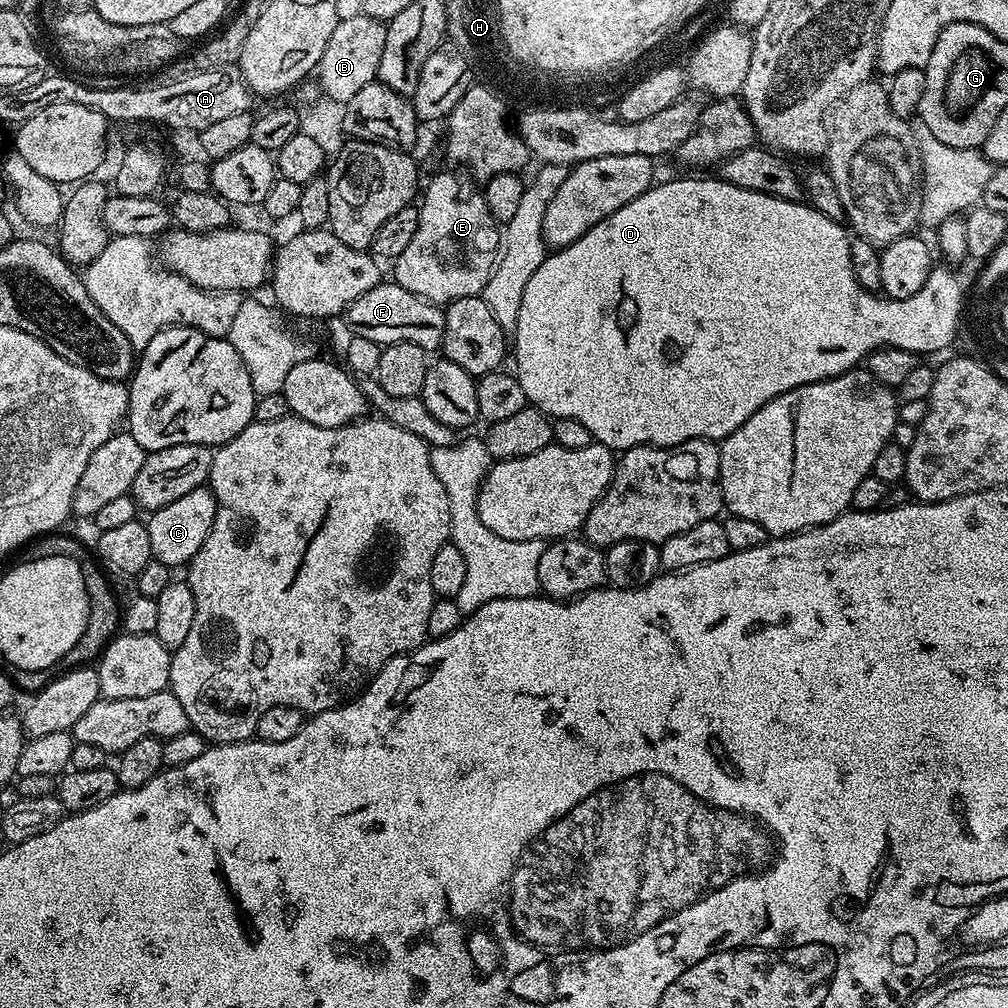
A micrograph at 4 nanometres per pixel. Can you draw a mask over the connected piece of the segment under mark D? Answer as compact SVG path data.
M713 178L713 180L668 180L665 184L660 182L653 183L652 187L642 193L634 202L626 202L622 210L614 210L598 226L586 230L582 238L578 238L570 246L555 249L551 254L545 255L542 266L530 274L530 282L526 282L526 290L522 293L522 310L518 310L518 326L514 333L516 339L516 368L514 374L519 378L522 390L526 390L526 398L529 405L539 408L541 412L549 417L555 418L575 418L576 421L582 422L586 430L590 430L593 441L598 444L605 444L607 448L613 450L627 450L630 448L643 448L645 446L655 446L658 448L672 448L677 444L684 444L687 440L715 440L723 442L750 414L762 410L766 402L794 390L798 386L813 384L819 380L829 380L835 376L840 376L843 372L851 372L875 348L897 348L898 350L910 350L912 352L912 342L908 338L906 328L900 328L896 324L888 322L888 308L880 308L880 304L885 297L876 292L868 292L860 286L860 283L854 278L854 266L850 262L850 246L848 245L850 236L846 231L845 225L836 223L822 214L816 208L813 208L808 202L797 202L795 200L783 200L774 198L770 194L758 194L754 190L742 190L733 184L727 184L724 180Z

